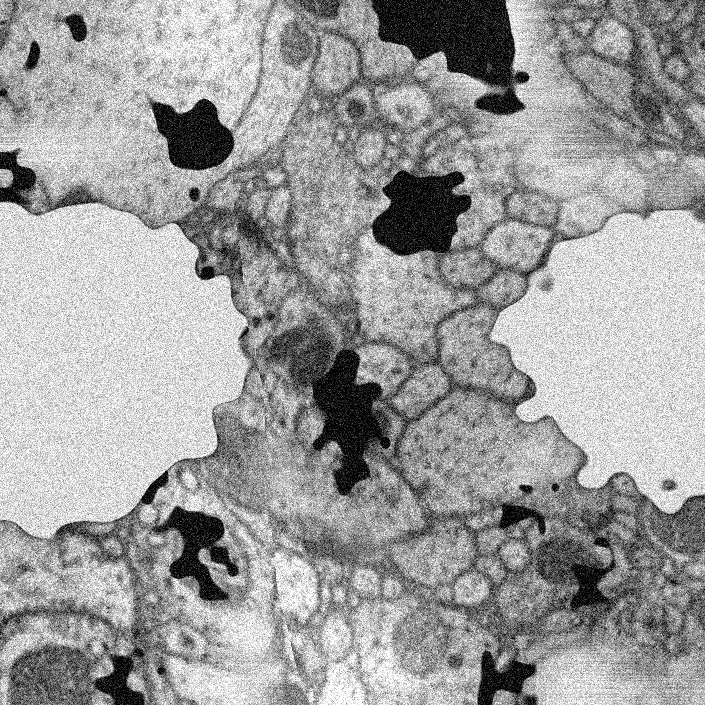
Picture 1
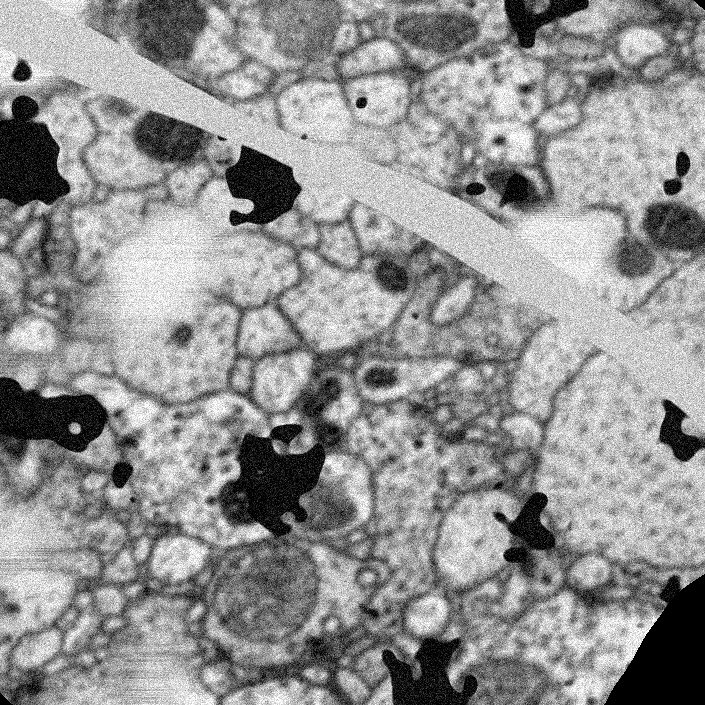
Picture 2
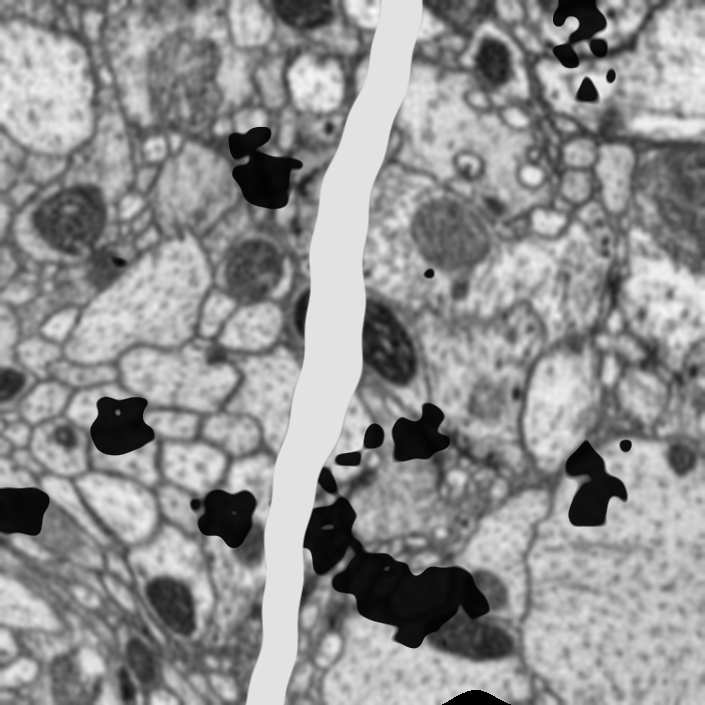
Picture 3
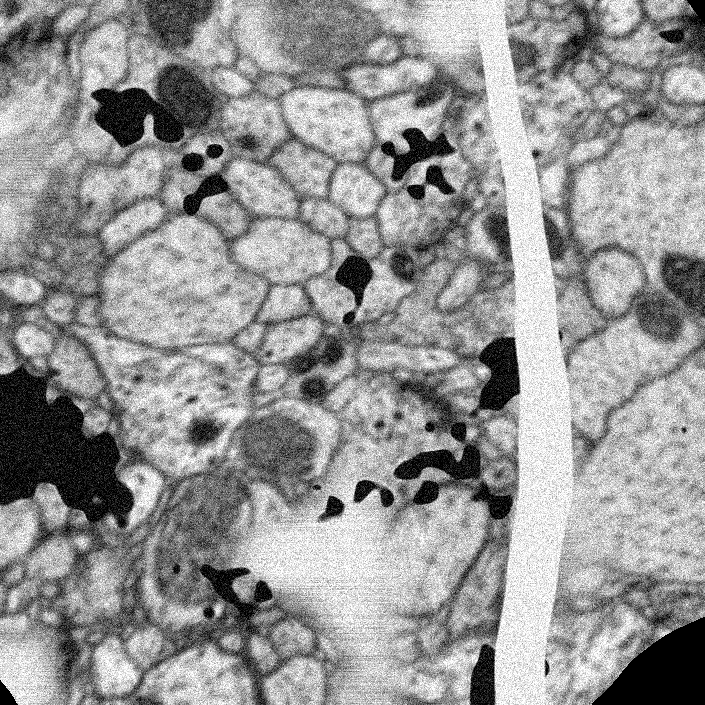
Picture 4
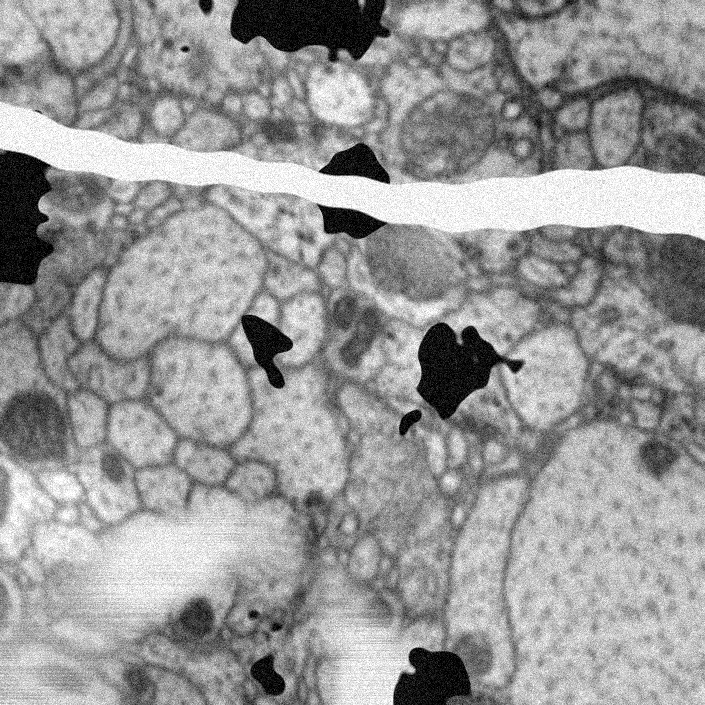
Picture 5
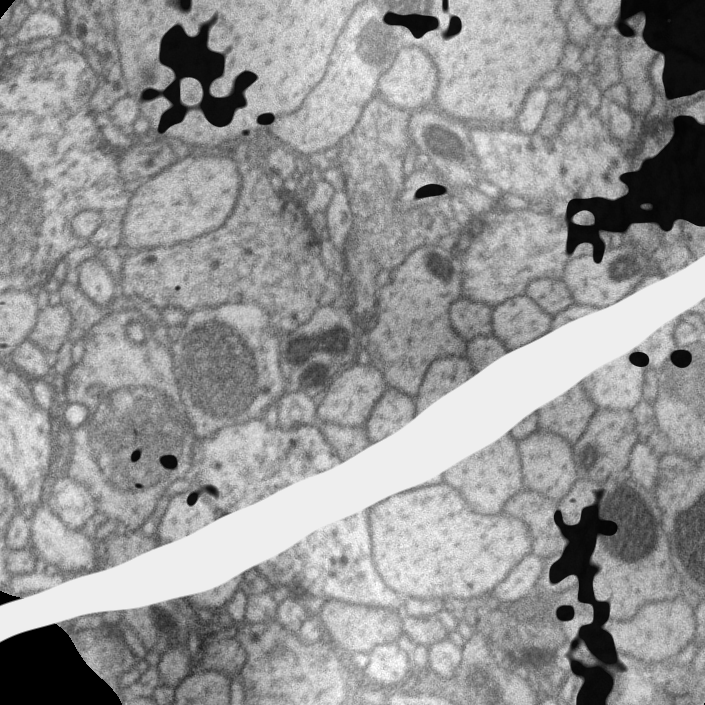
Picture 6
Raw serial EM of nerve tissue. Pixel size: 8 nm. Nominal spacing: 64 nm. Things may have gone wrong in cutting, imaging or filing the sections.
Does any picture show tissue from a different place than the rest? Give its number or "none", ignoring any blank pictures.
none

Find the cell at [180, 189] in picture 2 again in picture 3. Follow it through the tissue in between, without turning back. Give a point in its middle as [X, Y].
[46, 402]

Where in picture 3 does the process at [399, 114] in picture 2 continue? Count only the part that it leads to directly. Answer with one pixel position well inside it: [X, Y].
[175, 593]

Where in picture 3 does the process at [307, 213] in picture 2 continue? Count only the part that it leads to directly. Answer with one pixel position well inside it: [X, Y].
[197, 465]

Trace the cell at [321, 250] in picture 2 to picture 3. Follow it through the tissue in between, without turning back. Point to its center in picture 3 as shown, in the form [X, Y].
[240, 433]

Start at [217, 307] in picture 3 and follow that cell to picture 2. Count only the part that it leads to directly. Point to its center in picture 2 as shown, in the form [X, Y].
[267, 332]

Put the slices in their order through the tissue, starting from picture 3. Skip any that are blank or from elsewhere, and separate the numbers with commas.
3, 1, 5, 6, 4, 2

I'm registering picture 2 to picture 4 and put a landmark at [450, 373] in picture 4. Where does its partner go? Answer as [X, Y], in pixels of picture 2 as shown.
[461, 378]

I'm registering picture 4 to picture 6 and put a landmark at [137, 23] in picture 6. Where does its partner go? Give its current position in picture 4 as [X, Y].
[685, 561]

